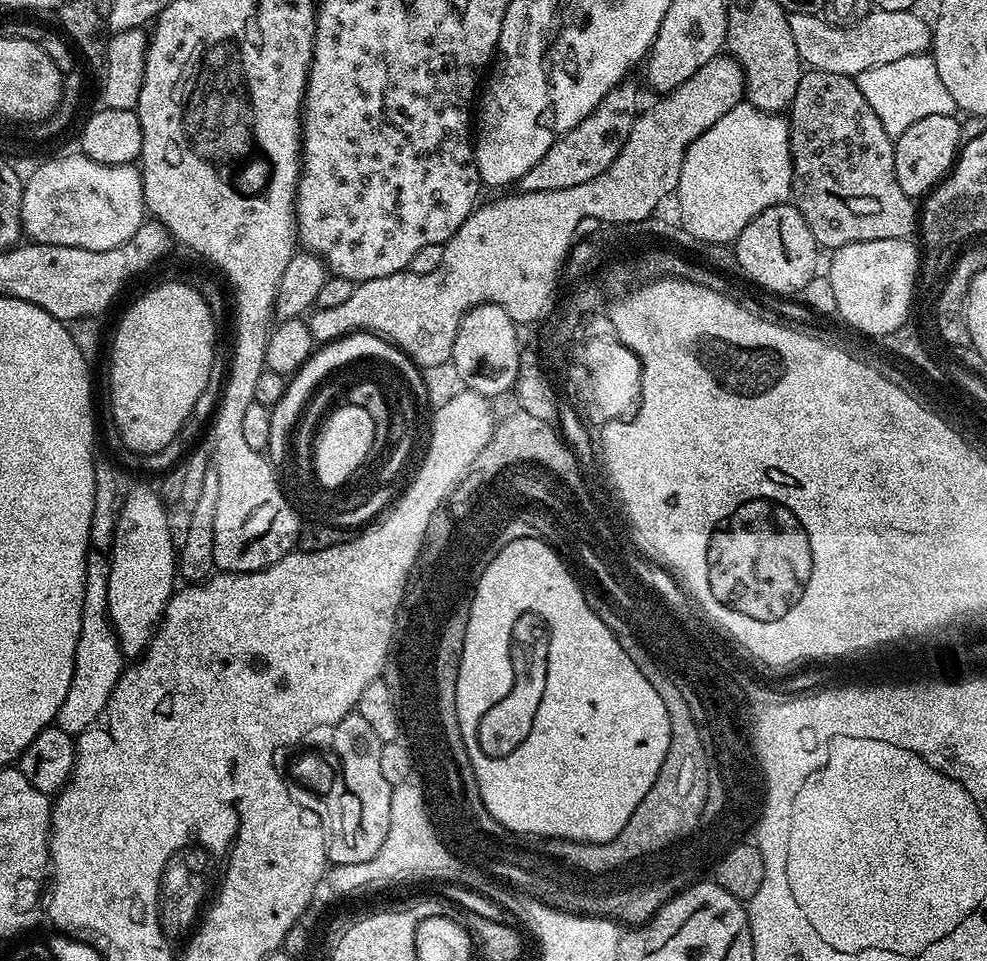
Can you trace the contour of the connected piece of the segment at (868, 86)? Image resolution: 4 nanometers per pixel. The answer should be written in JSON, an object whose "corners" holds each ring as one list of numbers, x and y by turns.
{"corners":[[928,54,900,58,898,62,875,66,855,77,855,82,890,134,904,132,906,126,927,118,929,114,951,116,957,111,954,98,950,98,950,90,946,90,946,86,942,86,942,78,938,78,938,66]]}

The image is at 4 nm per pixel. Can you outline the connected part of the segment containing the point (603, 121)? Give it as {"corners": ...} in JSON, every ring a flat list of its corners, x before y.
{"corners":[[626,78,602,102,591,114,574,130,570,130,565,136,554,142,550,150,526,174,518,181,519,191,522,192,549,192,550,190,562,190,570,186,582,186,582,182,590,182,590,178,596,178,602,174,618,158,626,138,630,138,630,130,634,126,638,115,636,108,636,84,632,78]]}

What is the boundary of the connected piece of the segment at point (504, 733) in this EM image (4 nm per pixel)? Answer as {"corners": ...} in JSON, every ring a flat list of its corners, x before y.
{"corners":[[529,540,524,544,512,544,500,560,486,569,484,581,478,586,476,608,470,610,468,631,468,652,462,657,462,671,457,686,461,691,460,725,462,734,468,740,470,758,476,760,478,782,484,789,486,807,500,816,503,823,513,824,523,832,535,832,539,838,555,841,576,841,578,843,604,844,614,839,623,830,635,808,654,786,652,760,660,757,660,708,663,704,652,704,654,687,648,684,642,671,627,656,618,638,604,632,596,632,596,624,588,624,588,607,580,604,580,598,572,592,572,584,564,584,564,570,550,568,546,550,536,548]]}

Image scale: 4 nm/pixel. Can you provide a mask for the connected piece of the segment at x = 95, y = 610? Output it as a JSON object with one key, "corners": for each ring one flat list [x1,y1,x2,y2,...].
{"corners":[[89,547,83,592,82,628,79,630,78,647,75,651,74,675,66,700,62,702,55,718,56,726,73,736,79,736,101,715,126,666,116,632,109,621,110,564,111,559,103,549]]}

